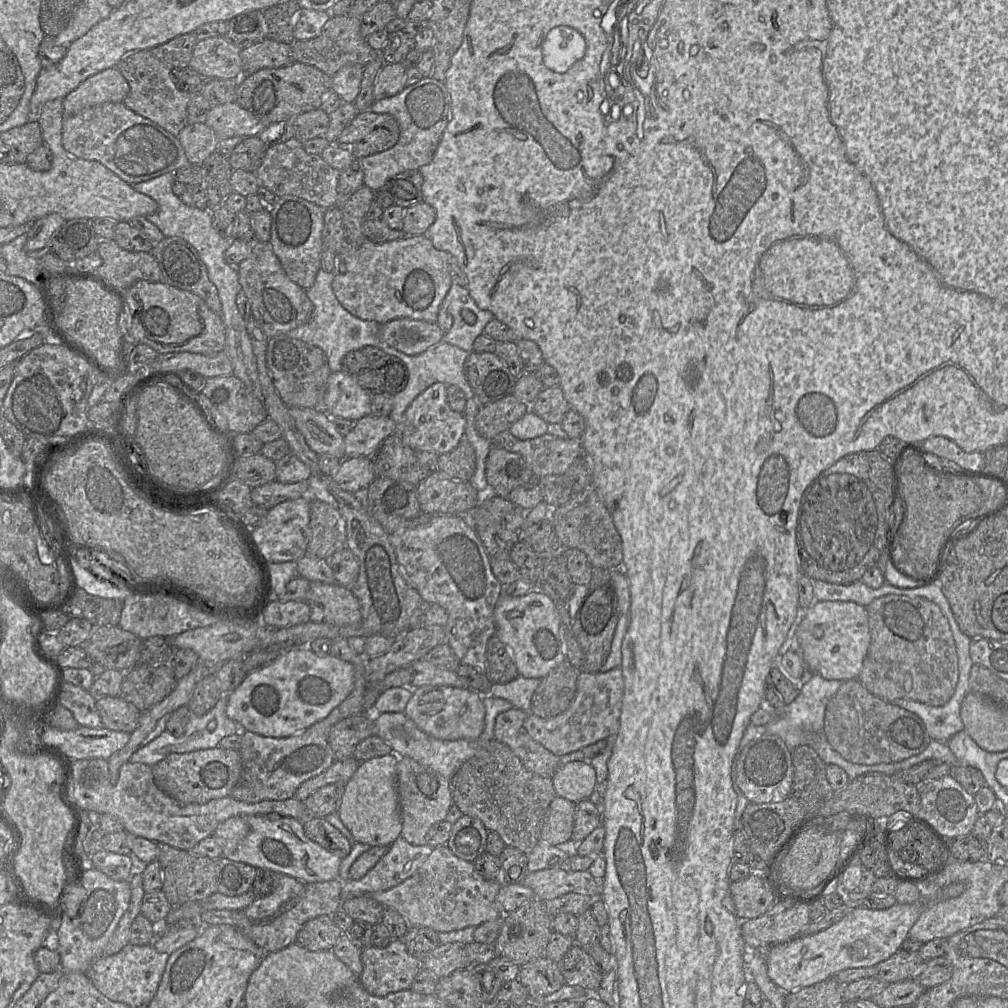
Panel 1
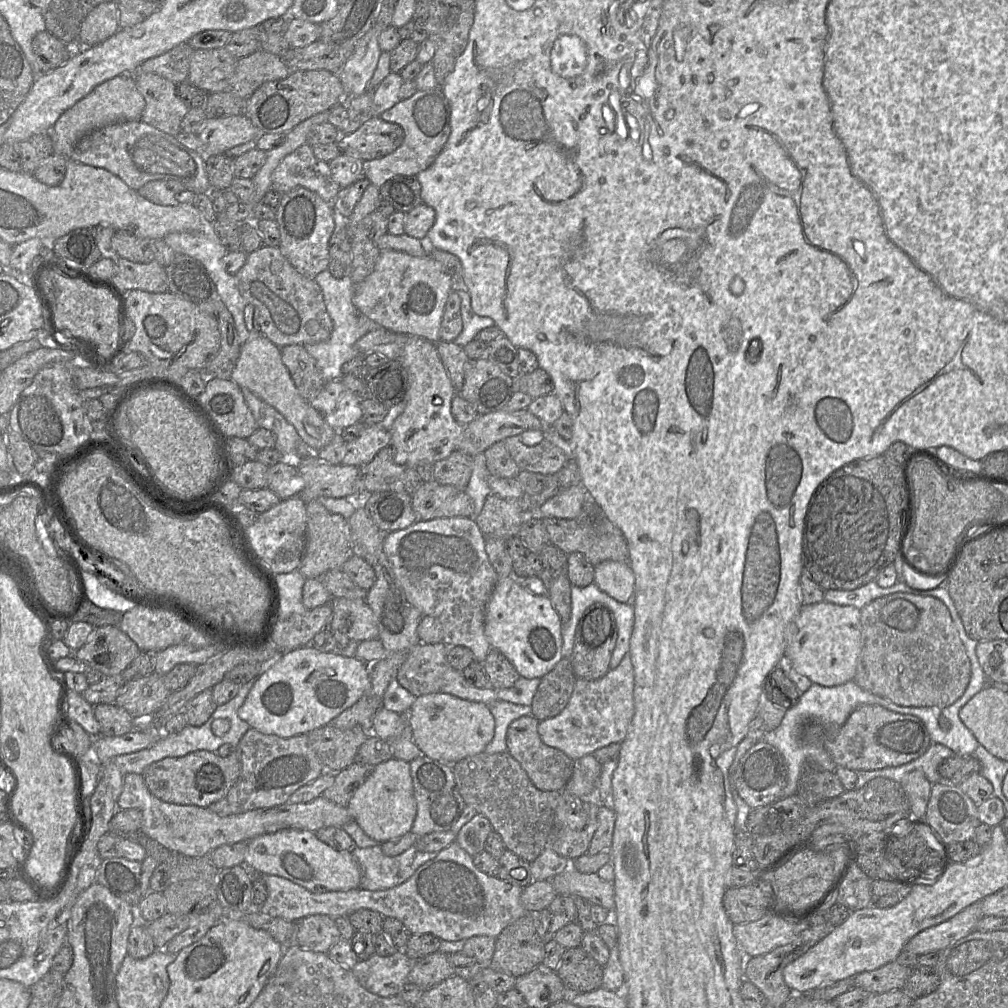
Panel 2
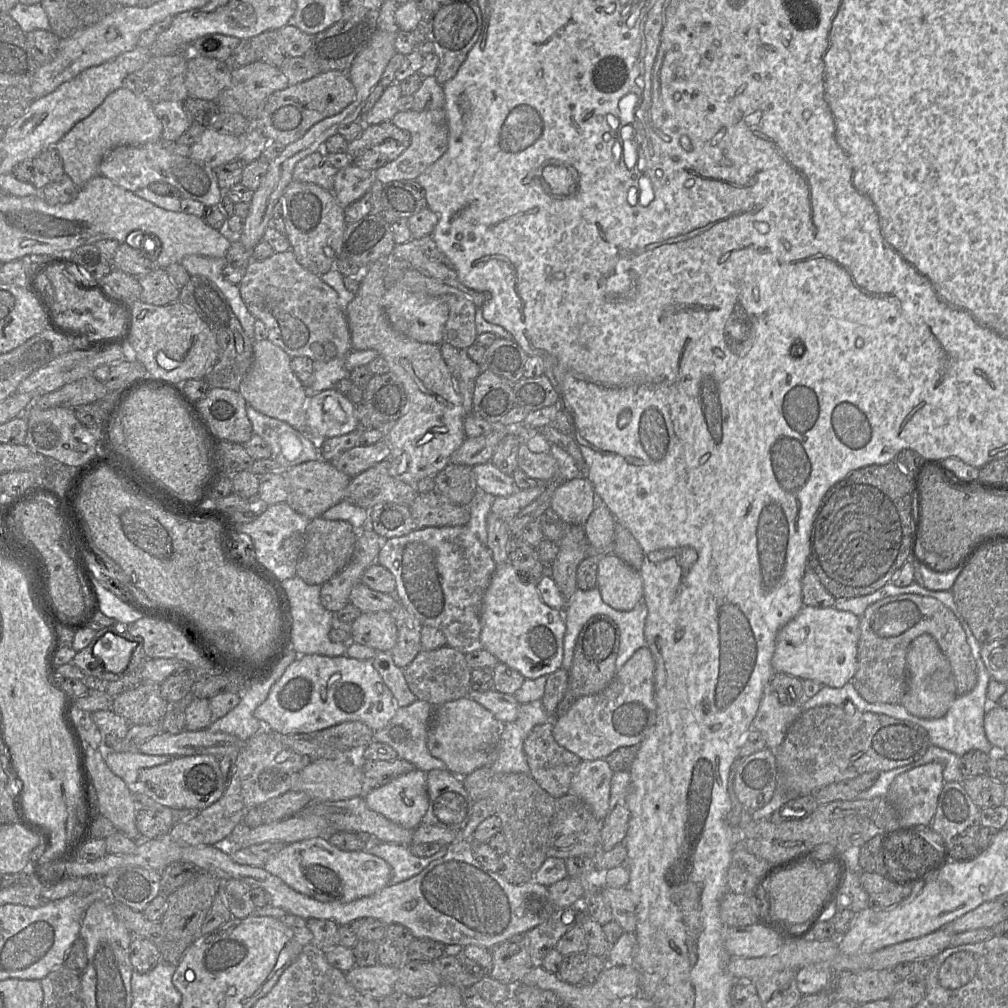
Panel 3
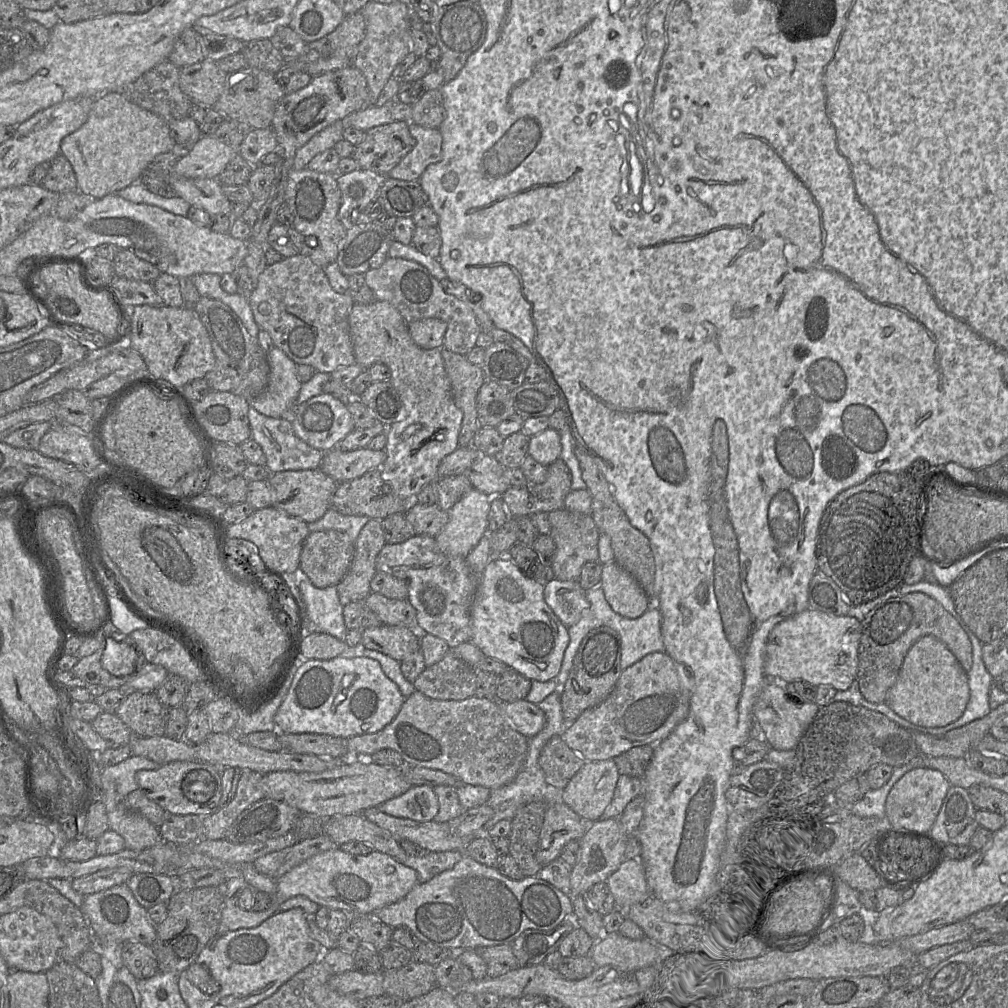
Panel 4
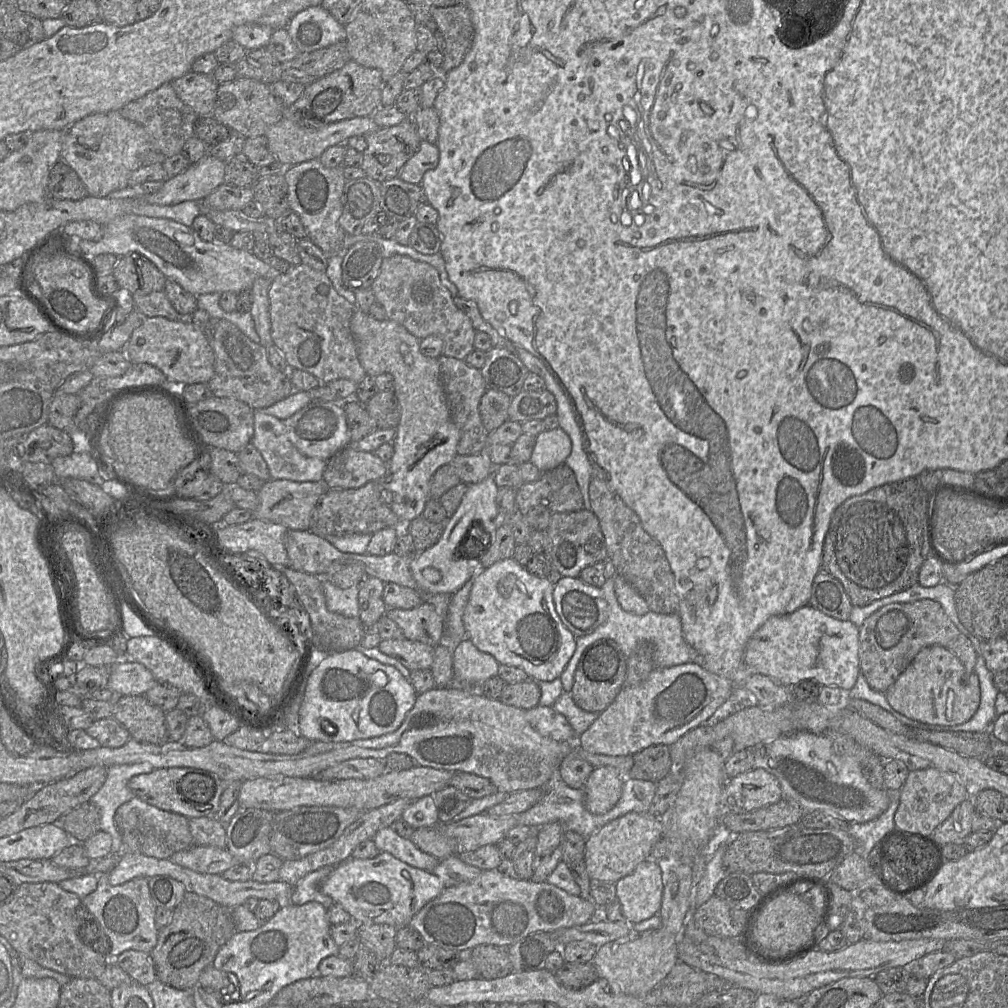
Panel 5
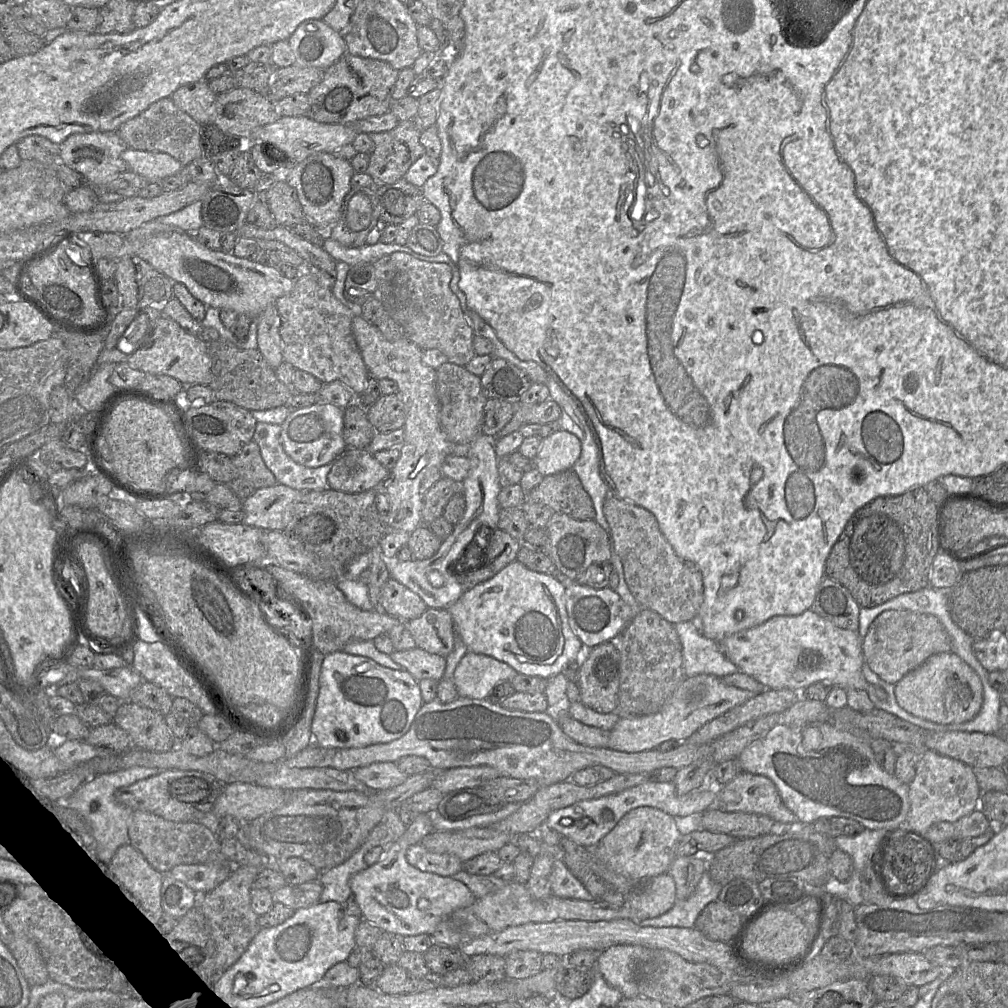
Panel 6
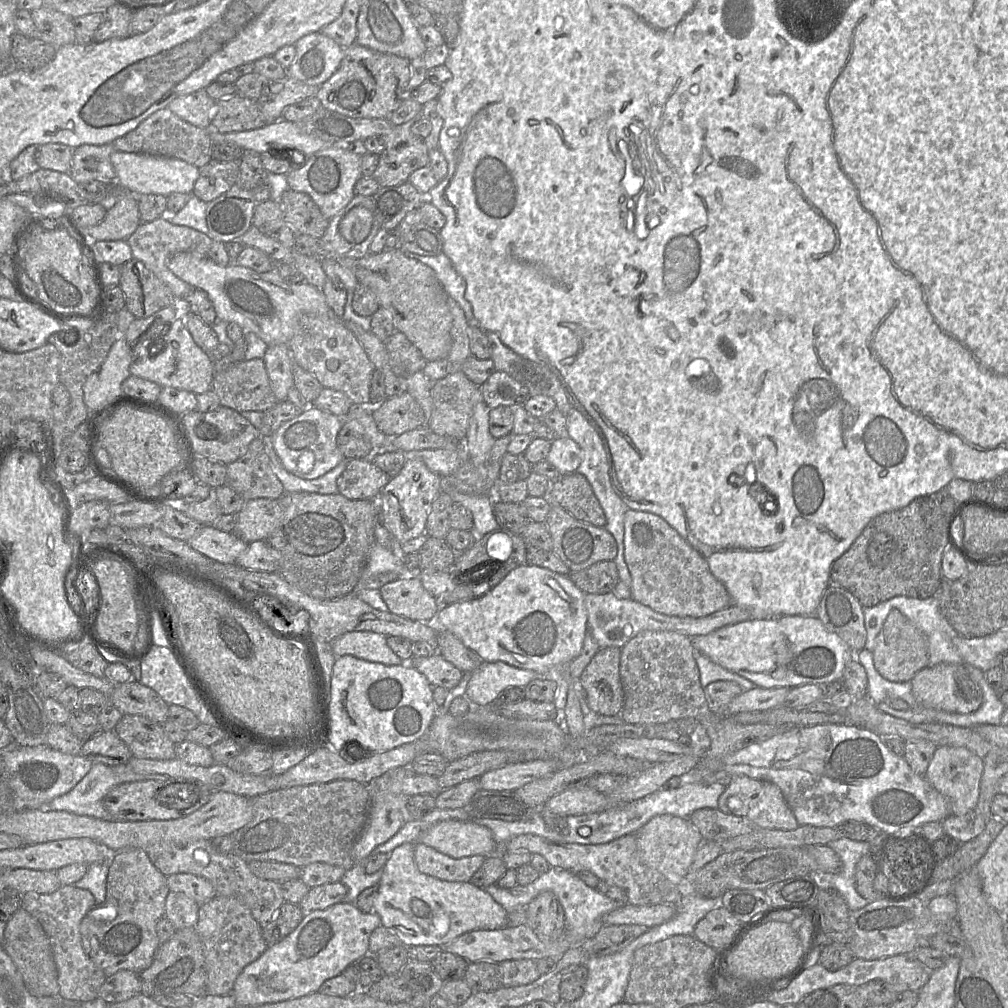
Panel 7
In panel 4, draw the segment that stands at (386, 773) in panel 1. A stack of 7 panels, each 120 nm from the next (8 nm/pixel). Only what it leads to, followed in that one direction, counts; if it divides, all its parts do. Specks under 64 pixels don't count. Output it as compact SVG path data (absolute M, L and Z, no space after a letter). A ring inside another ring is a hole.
M415 785L402 795L382 803L377 809L397 818L429 822L437 815L439 803L432 786Z

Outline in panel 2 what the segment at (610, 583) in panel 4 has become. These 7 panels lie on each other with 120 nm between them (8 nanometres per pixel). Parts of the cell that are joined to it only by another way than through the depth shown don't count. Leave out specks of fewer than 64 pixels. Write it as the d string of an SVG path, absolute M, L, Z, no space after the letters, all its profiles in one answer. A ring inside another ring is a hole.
M604 561L594 566L594 583L620 603L634 598L634 574L626 562Z

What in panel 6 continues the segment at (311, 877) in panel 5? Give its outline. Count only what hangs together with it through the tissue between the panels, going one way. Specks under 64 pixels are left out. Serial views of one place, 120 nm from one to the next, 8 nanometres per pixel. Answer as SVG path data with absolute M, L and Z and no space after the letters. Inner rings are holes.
M387 830L387 836L384 838L363 842L344 863L321 872L318 881L321 883L323 890L319 901L335 901L343 904L352 895L350 888L351 877L368 867L364 862L365 854L376 846L386 848L396 840Z

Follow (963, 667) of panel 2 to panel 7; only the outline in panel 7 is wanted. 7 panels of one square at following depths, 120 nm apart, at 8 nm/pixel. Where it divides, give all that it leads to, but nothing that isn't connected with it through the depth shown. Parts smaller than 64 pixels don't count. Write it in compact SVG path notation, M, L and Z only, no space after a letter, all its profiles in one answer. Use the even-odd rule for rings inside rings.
M892 609L875 639L872 656L874 667L883 678L892 682L911 681L917 672L928 666L928 641L909 618L899 610Z

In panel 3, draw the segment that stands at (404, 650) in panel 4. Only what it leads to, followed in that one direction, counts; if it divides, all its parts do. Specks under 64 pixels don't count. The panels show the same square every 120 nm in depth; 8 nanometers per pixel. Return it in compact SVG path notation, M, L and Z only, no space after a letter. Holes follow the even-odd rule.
M389 612L361 613L352 622L352 641L377 651L391 652L397 643L398 631Z

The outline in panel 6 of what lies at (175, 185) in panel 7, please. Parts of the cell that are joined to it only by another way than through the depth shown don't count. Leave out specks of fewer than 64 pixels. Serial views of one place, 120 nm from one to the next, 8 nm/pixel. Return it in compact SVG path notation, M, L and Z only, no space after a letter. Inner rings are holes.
M127 148L121 153L121 158L130 171L149 179L151 183L175 175L184 167L169 154L156 151Z

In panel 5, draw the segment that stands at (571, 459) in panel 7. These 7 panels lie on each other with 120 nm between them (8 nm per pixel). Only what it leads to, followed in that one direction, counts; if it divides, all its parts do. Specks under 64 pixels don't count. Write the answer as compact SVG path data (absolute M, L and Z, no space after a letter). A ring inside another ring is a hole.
M560 427L544 430L536 436L530 461L544 473L564 464L571 446L570 437Z

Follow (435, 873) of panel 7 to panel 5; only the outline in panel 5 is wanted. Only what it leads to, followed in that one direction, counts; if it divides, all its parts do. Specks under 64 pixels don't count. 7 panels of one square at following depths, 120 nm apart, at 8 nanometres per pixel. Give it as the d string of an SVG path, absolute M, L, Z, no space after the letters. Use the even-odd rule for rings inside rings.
M391 827L380 829L372 838L380 852L388 852L397 859L419 869L433 871L440 862L423 852L411 841L399 836Z

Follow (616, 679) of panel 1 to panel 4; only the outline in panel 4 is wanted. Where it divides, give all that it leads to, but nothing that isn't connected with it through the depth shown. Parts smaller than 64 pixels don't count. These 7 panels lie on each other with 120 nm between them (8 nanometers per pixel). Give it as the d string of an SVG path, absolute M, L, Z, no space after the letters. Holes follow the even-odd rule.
M666 652L647 654L624 669L610 695L579 715L561 735L586 762L612 760L638 746L666 738L688 715L692 678L688 670Z

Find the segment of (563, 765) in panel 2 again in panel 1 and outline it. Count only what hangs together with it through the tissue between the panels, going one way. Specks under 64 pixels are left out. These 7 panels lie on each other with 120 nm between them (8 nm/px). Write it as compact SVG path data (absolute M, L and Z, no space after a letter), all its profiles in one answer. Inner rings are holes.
M515 707L500 713L495 719L494 740L507 745L530 772L551 777L562 766L559 757L529 736L523 725L527 714Z

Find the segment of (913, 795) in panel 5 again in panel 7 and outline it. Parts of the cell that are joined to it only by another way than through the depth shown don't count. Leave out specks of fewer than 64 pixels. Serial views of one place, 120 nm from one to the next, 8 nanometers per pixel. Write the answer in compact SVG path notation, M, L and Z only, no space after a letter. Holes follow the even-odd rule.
M939 746L924 774L925 779L951 803L951 815L962 816L977 805L984 761L965 747Z

